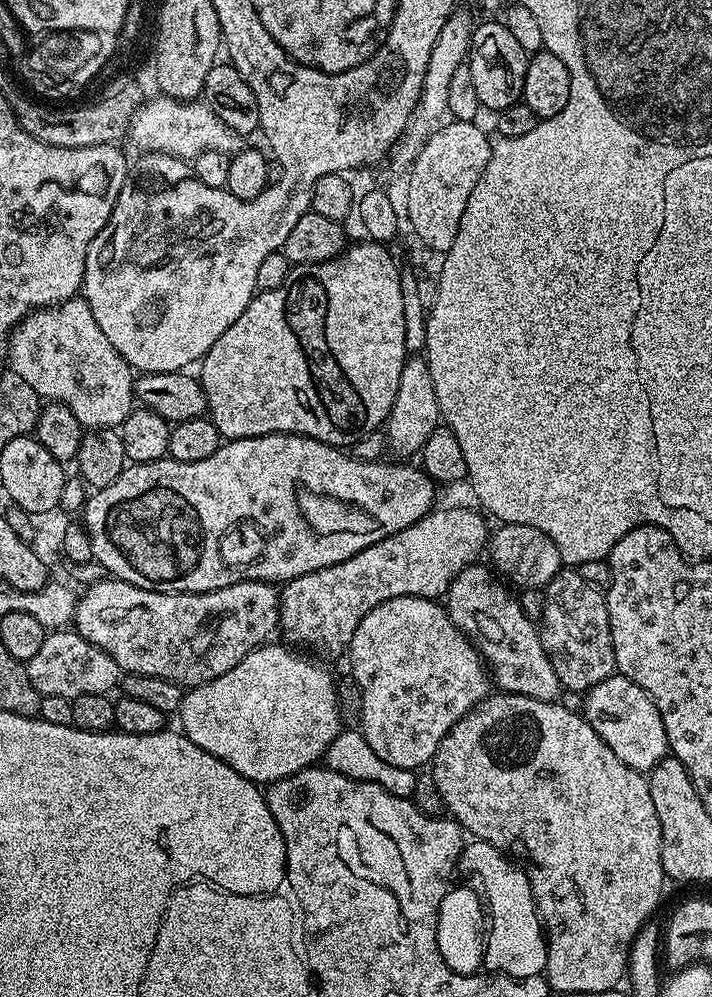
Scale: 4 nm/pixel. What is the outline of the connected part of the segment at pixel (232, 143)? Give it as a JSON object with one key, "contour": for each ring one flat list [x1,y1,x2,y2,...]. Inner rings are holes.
{"contour":[[157,95,157,100,149,99,141,104,134,114,130,137,140,147,141,153,164,152,167,156,178,156,188,162,203,152,235,154,242,147,242,138,218,114,214,114,203,102,181,102,168,96]]}

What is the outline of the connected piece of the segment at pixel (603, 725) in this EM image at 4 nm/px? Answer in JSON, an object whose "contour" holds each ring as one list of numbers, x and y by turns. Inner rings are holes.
{"contour":[[613,674,589,688,583,700,584,719,594,734,598,734,598,738,602,738,602,742,606,742,606,746,610,746,610,750,614,750,614,754,626,762,626,766,647,774,659,760,669,755,666,726,662,726,662,714,658,714,658,706,654,706,646,690,642,690,642,686,634,686,630,678]]}

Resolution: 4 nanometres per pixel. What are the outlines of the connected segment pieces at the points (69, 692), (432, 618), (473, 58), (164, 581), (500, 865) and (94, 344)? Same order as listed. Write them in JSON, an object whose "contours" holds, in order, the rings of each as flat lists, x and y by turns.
{"contours":[[[52,630,47,633,38,654,26,662,30,682,41,696,56,695,73,700,82,694,108,694,122,679,122,669,98,646,82,638,75,630]],[[421,596,390,598,390,602,382,602,382,606,374,606,374,610,370,610,370,614,366,614,362,618,362,622,358,622,358,630,354,630,354,638,346,649,346,656,352,659,352,676,356,679,357,686,360,687,358,689,361,702,358,721,359,731,363,732,366,742,370,742,370,750,374,750,374,754,378,754,378,758,382,758,382,762,388,762,390,766,402,766,413,770,423,769,420,767,423,764,425,767,431,761,442,742,442,738,446,738,449,730,476,703,484,700,490,694,490,672,484,663,483,656,480,655,480,651,472,645,472,641,467,636,462,634,462,630,458,630,458,626,449,618,448,609,443,603,436,600,427,600]],[[503,22,497,24,477,23,472,30,472,51,468,54,467,64,470,66,470,78,474,78,474,91,478,94,481,105,485,109,492,108,493,113,506,110,506,106,521,103,526,82,529,53,518,44,517,39,510,34,510,30]],[[277,434,275,436,255,436,254,438,246,438,245,440,230,440,221,443,220,448,210,454,210,458,202,458,202,462,178,462,171,458,163,460,155,460,154,462,146,462,145,464,129,463,122,474,118,474,118,478,114,478,114,482,110,482,110,486,99,489,95,494,89,495,82,509,82,523,88,529,88,536,92,540,92,555,104,567,105,573,111,574,115,579,124,580,127,584,133,584,139,588,145,588,151,592,179,592,181,594,195,594,198,592,213,592,219,588,226,586,234,586,240,580,267,580,269,582,287,582,294,579,295,576,302,574,310,574,322,570,326,566,334,566,346,562,346,558,350,558,354,554,358,554,362,550,366,550,366,546,370,546,374,542,382,542,382,538,386,538,390,534,398,534,398,530,406,530,406,526,410,526,414,522,418,522,427,512,433,511,434,505,437,503,436,491,437,485,428,477,423,467,417,466,412,462,400,462,404,464,384,464,385,462,362,461,356,460,351,454,343,456,339,447,323,444,320,440,315,440,309,436,293,436,291,434]],[[484,840,469,841,462,858,476,872,477,881,488,888,498,918,496,924,504,924,504,969,499,973,518,980,541,975,548,957,547,939,533,901,527,873,500,849]],[[83,298,29,312,8,338,7,363,45,401,65,404,86,430,119,429,134,410,134,370,110,346]]]}

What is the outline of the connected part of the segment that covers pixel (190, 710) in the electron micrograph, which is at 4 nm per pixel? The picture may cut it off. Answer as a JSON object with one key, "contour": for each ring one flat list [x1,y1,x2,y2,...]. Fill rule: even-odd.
{"contour":[[265,642,246,654,234,670,226,670,226,674,205,684,189,687,178,713,179,727,194,746,206,750,206,754,214,754,214,758,226,762,226,766,238,770,242,778,257,786,273,784,323,761,330,742,342,731,341,697,336,694,331,674,318,661,299,656,296,653,299,651,283,643,272,643]]}

